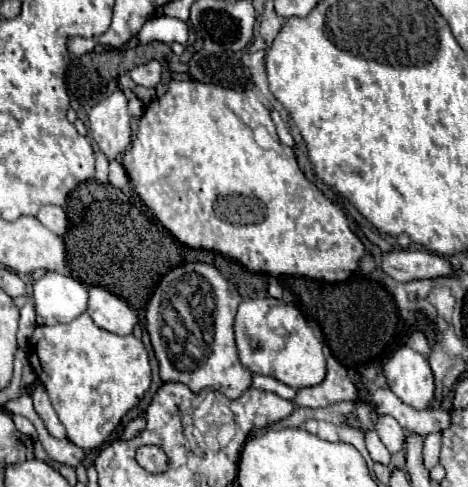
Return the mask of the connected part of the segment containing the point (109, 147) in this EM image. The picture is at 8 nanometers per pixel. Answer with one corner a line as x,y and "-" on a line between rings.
116,90
110,98
96,104
88,112
88,122
90,134
96,140
100,152
104,152
104,156
108,158
108,162
116,160
116,156
128,148
132,126
128,100
120,90

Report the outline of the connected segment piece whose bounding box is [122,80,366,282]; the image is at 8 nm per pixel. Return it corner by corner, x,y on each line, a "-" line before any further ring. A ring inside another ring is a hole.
172,80
168,90
166,90
166,94
156,98
150,106
146,106
146,110
144,110
144,114
140,118
140,124
138,124
136,144
132,142
132,148
124,154
122,166
126,168
126,174
128,174
134,190
138,192
138,196
144,200
144,204
152,210
153,215
182,244
186,244
190,248
202,248
202,250
220,252
220,254
224,254
228,258
238,260
250,272
262,272
262,274
270,274
270,276
294,274
294,276
308,276
308,278
316,278
316,280
324,280
324,282
340,282
340,280
346,280
358,268
358,260
366,252
362,242
358,240
358,236
354,236
354,232
350,230
342,208
334,200
326,198
304,176
304,172
298,168
294,150
290,146
280,143
264,102
252,90
238,92
237,90
222,88
222,86
216,84
204,84
204,82
198,82
198,80
184,80
184,82

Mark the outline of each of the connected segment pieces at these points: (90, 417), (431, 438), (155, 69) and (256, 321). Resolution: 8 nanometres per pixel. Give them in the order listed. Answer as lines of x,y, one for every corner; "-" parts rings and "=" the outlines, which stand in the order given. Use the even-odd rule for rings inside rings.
84,312
70,324
56,324
56,326
38,326
32,334
32,354
36,360
32,360
32,368
38,374
40,382
44,384
50,402
60,418
60,422
66,428
68,440
84,450
92,450
102,446
108,436
120,426
122,418
140,404
144,394
150,388
152,382
152,368
148,360
148,352
134,334
118,336
106,330
100,330
92,318
=
440,432
438,434
428,434
424,438
424,462
426,462
426,468
432,470
430,462
438,462
438,452
440,452
=
152,60
148,64
142,64
142,66
136,66
130,76
132,80
138,84
138,86
144,86
144,88
154,88
158,82
160,82
160,62
158,60
=
276,298
244,300
238,308
234,330
240,362
254,374
272,376
294,390
316,386
324,380
326,358
322,354
322,342
296,306

